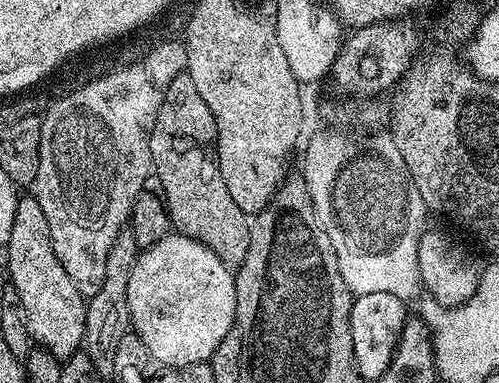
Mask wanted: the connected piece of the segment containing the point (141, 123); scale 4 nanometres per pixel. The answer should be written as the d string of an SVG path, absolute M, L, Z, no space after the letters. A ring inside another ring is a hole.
M130 71L100 80L70 99L62 98L41 117L41 146L33 195L41 202L41 210L45 210L49 238L53 238L53 254L57 254L57 262L65 266L65 274L69 274L73 286L77 286L84 298L101 290L109 246L113 246L117 234L128 227L133 202L141 186L145 186L145 178L152 175L147 135L157 114L155 108L156 95L146 76L141 71Z

